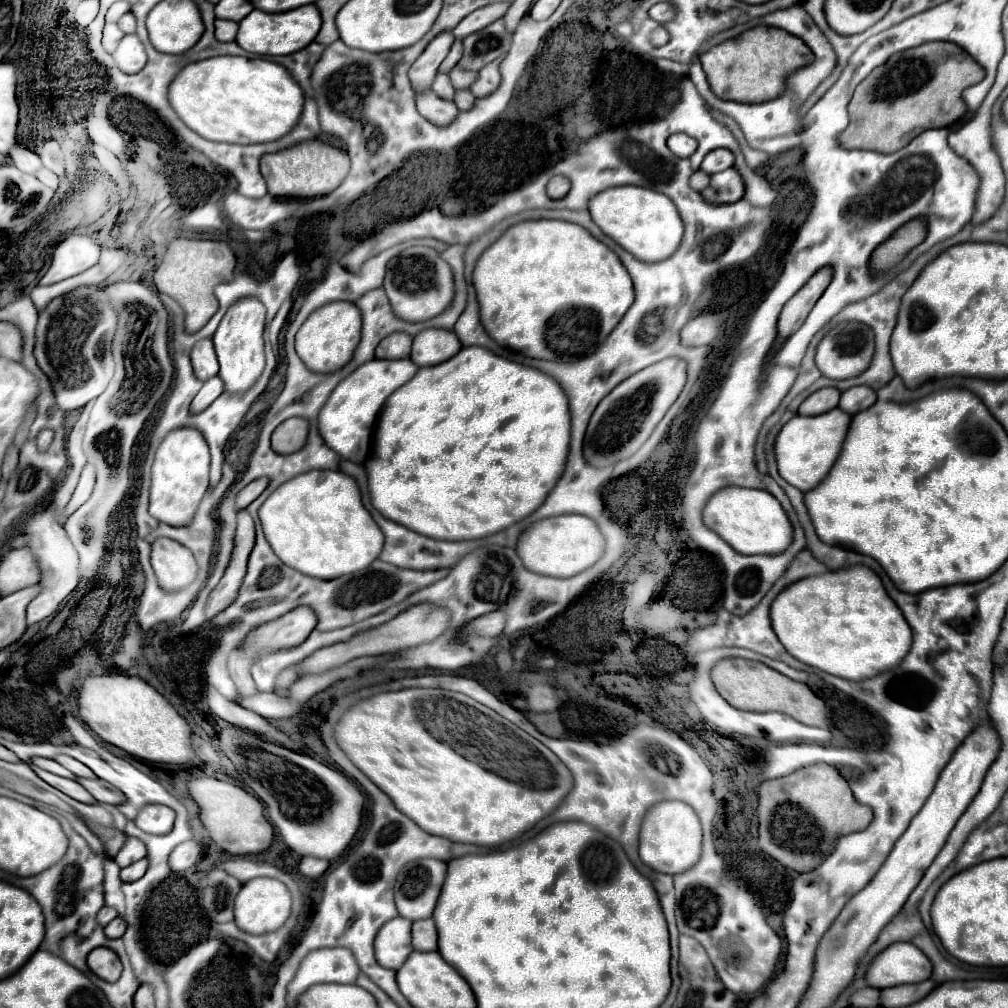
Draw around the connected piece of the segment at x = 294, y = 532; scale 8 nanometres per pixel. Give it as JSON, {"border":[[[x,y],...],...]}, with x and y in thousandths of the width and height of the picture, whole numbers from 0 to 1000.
{"border":[[[310,466],[288,474],[266,492],[256,512],[274,552],[288,563],[312,573],[327,575],[365,563],[381,542],[381,530],[359,502],[351,474],[337,466]]]}

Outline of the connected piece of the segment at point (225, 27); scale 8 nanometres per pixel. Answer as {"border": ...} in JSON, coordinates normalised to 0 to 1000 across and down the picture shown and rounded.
{"border":[[[214,20],[214,38],[218,42],[230,42],[236,34],[236,22],[230,20]]]}

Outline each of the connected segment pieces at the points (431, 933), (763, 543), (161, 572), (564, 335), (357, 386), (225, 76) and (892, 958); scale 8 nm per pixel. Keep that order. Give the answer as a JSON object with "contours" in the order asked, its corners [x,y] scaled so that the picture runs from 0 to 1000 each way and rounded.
{"contours":[[[[413,913],[409,917],[409,938],[415,944],[429,944],[435,940],[435,927],[431,913]]],[[[720,482],[700,498],[696,512],[698,520],[706,524],[734,550],[774,548],[774,544],[778,544],[782,536],[786,536],[786,524],[782,524],[782,512],[778,512],[774,498],[760,486]]],[[[155,534],[151,538],[149,560],[155,567],[157,579],[169,587],[185,583],[196,567],[190,548],[171,534]]],[[[522,218],[506,224],[474,256],[468,282],[476,302],[476,319],[498,343],[518,347],[526,355],[567,359],[589,349],[629,300],[629,286],[613,254],[581,226],[560,218]]],[[[367,357],[359,363],[355,363],[347,373],[343,373],[325,393],[323,401],[319,403],[315,411],[315,431],[319,437],[341,456],[359,460],[365,452],[367,444],[367,433],[371,427],[371,419],[375,413],[377,403],[381,397],[399,381],[403,381],[411,371],[415,363],[409,361],[409,357]]],[[[214,56],[183,65],[167,85],[167,99],[177,117],[204,139],[256,143],[276,139],[294,125],[302,91],[278,63],[260,58]]],[[[887,935],[877,940],[859,962],[859,974],[865,980],[883,980],[891,976],[909,976],[921,972],[925,956],[905,935]]]]}

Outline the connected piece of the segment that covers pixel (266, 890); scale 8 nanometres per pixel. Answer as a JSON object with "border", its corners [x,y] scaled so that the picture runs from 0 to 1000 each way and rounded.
{"border":[[[252,871],[252,873],[246,873],[244,877],[240,877],[240,881],[234,889],[232,913],[234,913],[234,919],[246,927],[266,927],[284,915],[284,911],[288,909],[288,901],[290,901],[288,885],[278,873]]]}

